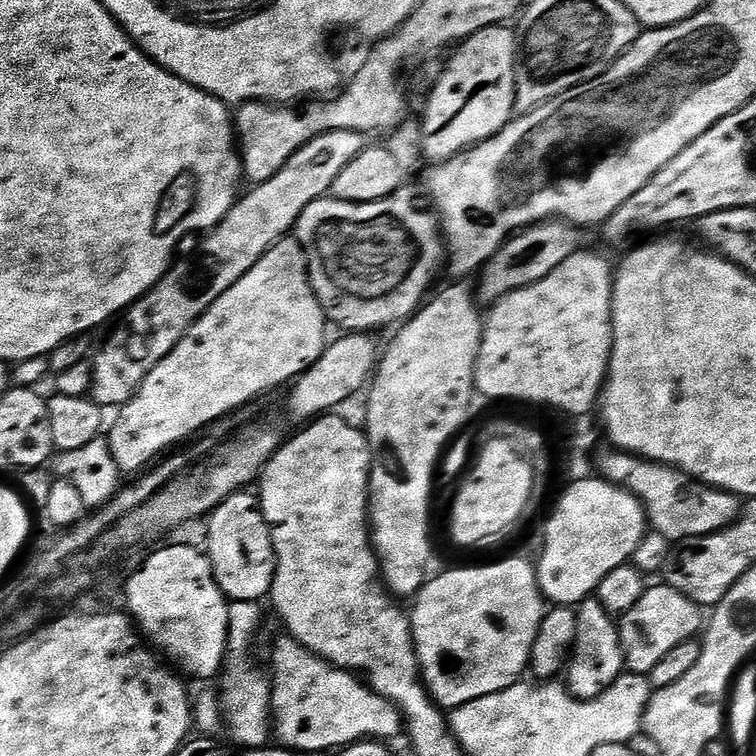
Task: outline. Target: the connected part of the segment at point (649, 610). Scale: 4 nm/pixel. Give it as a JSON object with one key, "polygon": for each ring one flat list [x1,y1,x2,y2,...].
{"polygon":[[657,582,653,588,652,585,645,587,642,598,638,598,638,602,618,620,627,671,652,673,654,666,658,666,670,650,699,637,705,624,706,616,700,605,686,598,686,594,678,594,678,590,663,582]]}

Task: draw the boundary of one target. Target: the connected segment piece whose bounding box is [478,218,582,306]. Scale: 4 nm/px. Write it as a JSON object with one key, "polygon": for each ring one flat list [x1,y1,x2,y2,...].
{"polygon":[[557,218,546,220,542,224,534,224,531,228,515,233,511,238,505,240,503,246,493,254,492,259,484,265,479,273,479,299,485,305,491,306,514,290,522,290,534,282,542,282,542,278,546,278,551,272,558,270,558,266,562,266,562,262,566,262,566,258,581,251,580,232,581,229,577,225]]}

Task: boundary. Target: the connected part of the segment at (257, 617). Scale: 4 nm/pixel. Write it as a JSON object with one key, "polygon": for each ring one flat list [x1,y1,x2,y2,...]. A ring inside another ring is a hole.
{"polygon":[[234,600,228,606,228,655,224,680,224,712,228,715,228,728,244,750,262,748,270,740,272,715,272,682,260,668,252,665,248,651,252,648,252,635,264,620,261,605,255,600]]}

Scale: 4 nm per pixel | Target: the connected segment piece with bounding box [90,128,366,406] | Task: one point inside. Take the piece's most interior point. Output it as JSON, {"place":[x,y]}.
{"place":[147,331]}

